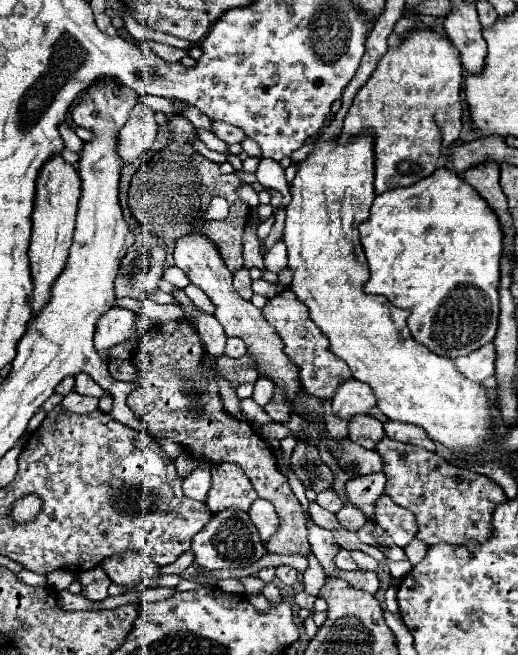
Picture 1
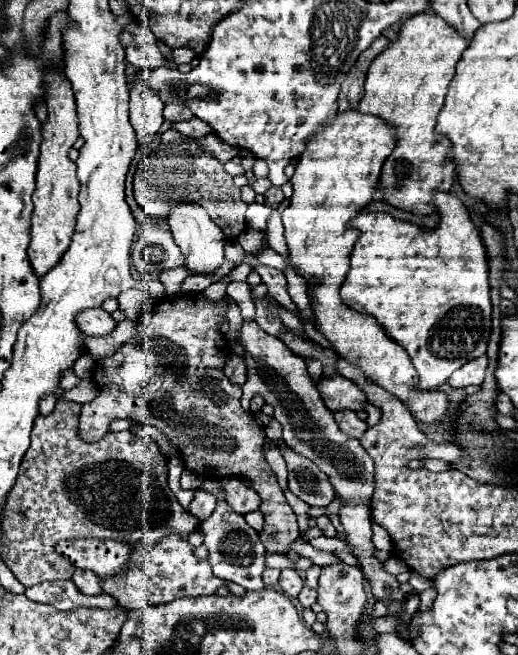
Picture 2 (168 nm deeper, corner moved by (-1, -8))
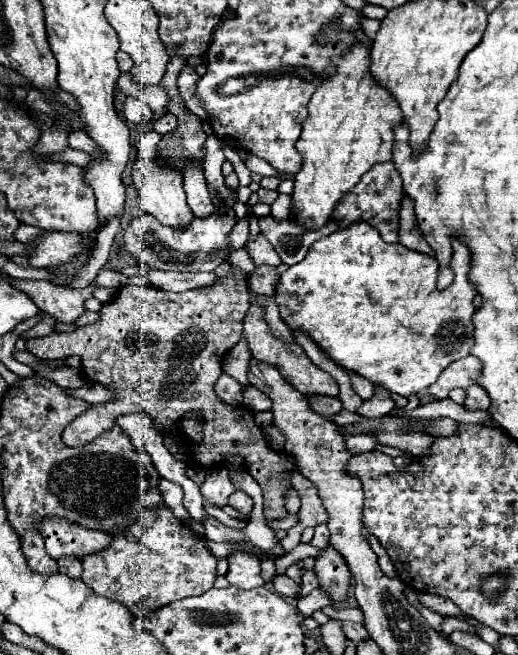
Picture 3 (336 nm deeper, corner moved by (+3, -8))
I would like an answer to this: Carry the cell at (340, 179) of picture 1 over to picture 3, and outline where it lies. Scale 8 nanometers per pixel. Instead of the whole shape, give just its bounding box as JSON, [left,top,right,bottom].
[292,40,402,230]

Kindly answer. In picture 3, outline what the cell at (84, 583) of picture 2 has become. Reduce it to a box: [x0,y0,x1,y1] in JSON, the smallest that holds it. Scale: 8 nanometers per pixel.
[58,556,82,578]

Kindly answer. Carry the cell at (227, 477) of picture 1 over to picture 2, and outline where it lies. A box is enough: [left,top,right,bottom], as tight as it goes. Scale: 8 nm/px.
[220,478,260,514]

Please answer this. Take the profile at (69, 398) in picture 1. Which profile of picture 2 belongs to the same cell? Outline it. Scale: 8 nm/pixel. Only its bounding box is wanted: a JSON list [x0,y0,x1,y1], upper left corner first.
[80,294,300,554]

